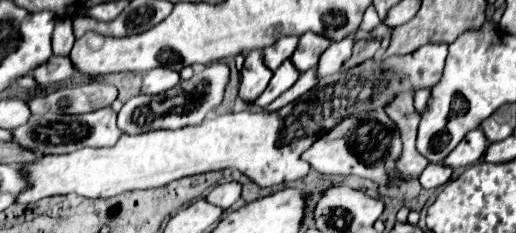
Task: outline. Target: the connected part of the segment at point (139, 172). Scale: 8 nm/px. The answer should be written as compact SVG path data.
M430 43L420 47L418 51L404 55L404 57L390 57L384 61L370 59L354 69L340 71L328 77L322 77L314 89L304 93L300 99L288 103L286 107L278 111L234 111L228 115L220 115L214 119L204 119L200 125L188 125L184 129L156 129L140 135L122 135L114 147L108 149L78 149L76 153L66 155L42 155L34 163L24 163L24 173L28 181L28 189L20 191L20 197L16 203L36 203L44 197L52 195L68 195L76 193L82 197L112 197L120 195L124 191L136 191L136 189L154 189L168 185L176 179L218 171L218 169L238 169L246 177L250 177L260 187L272 187L280 183L290 183L296 179L302 179L310 165L300 159L300 155L328 129L332 129L336 123L340 123L346 115L362 113L362 111L376 111L382 109L396 93L400 91L418 91L424 87L432 87L440 81L444 63L448 55L448 45Z

